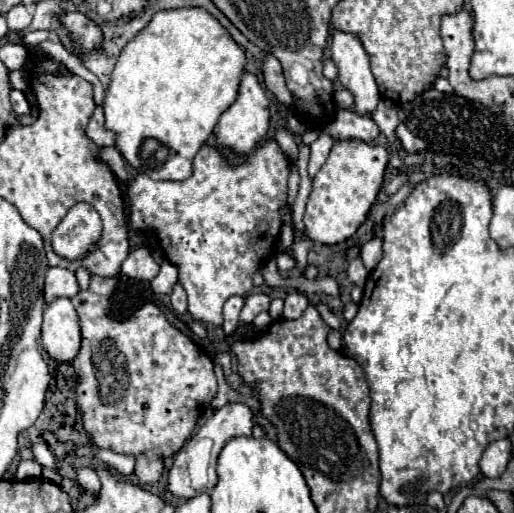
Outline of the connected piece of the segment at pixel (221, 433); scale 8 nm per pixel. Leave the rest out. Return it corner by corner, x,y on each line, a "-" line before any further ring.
226,403
190,439
188,445
194,445
204,437
214,441
210,469
208,469
208,473
210,473
210,489
218,481
216,479
216,459
218,459
218,453
222,451
222,447
226,445
226,441
232,439
232,437
238,437
238,435
252,435
252,427
254,427
254,413
246,403

